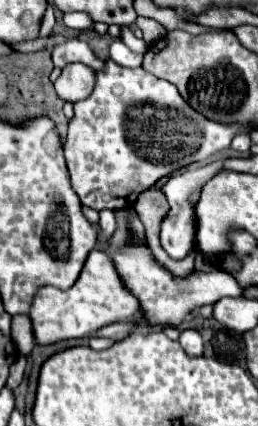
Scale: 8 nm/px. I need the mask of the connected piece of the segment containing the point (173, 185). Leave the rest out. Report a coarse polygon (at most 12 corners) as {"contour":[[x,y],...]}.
{"contour":[[224,159],[172,175],[162,191],[170,203],[160,229],[166,253],[194,253],[192,195],[216,175]]}

